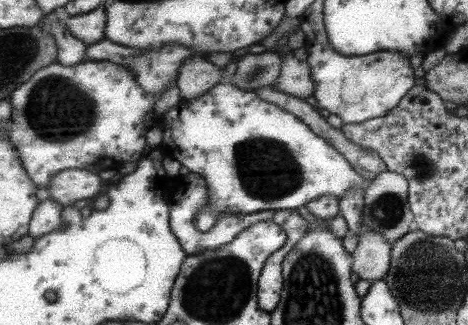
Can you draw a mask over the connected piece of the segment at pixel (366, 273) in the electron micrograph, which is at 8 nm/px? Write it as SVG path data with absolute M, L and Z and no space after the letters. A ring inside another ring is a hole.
M368 231L360 233L358 247L354 251L354 270L364 281L382 280L391 269L390 251L392 247L382 233Z

